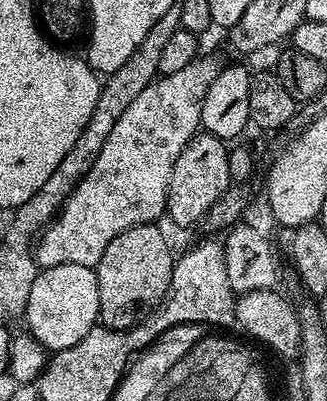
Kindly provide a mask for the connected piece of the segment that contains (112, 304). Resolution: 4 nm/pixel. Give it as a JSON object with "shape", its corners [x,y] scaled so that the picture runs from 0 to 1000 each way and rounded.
{"shape":[[[474,556],[407,561],[407,571],[382,571],[382,581],[358,581],[358,591],[333,601],[321,631],[309,631],[309,651],[287,666],[303,723],[303,805],[346,818],[349,825],[382,825],[431,803],[505,741],[535,668],[535,648],[538,638],[523,636],[523,616],[511,608],[495,571]]]}

